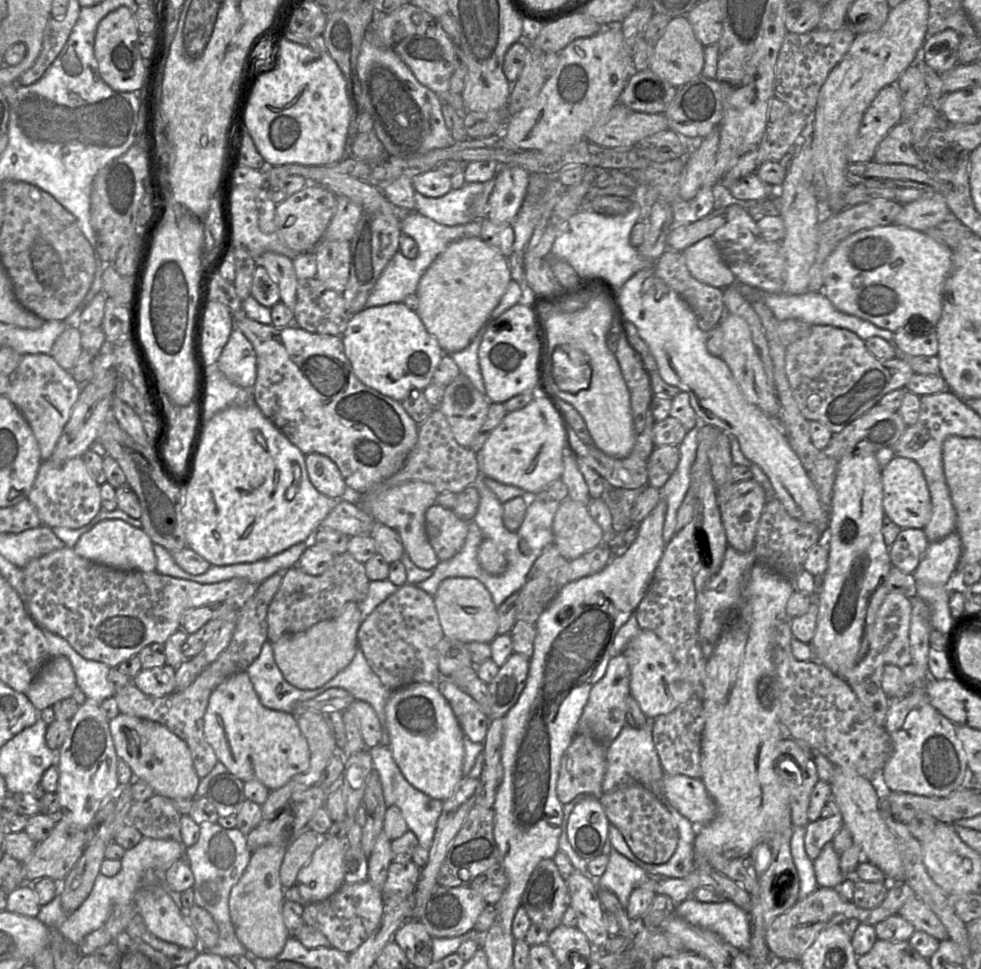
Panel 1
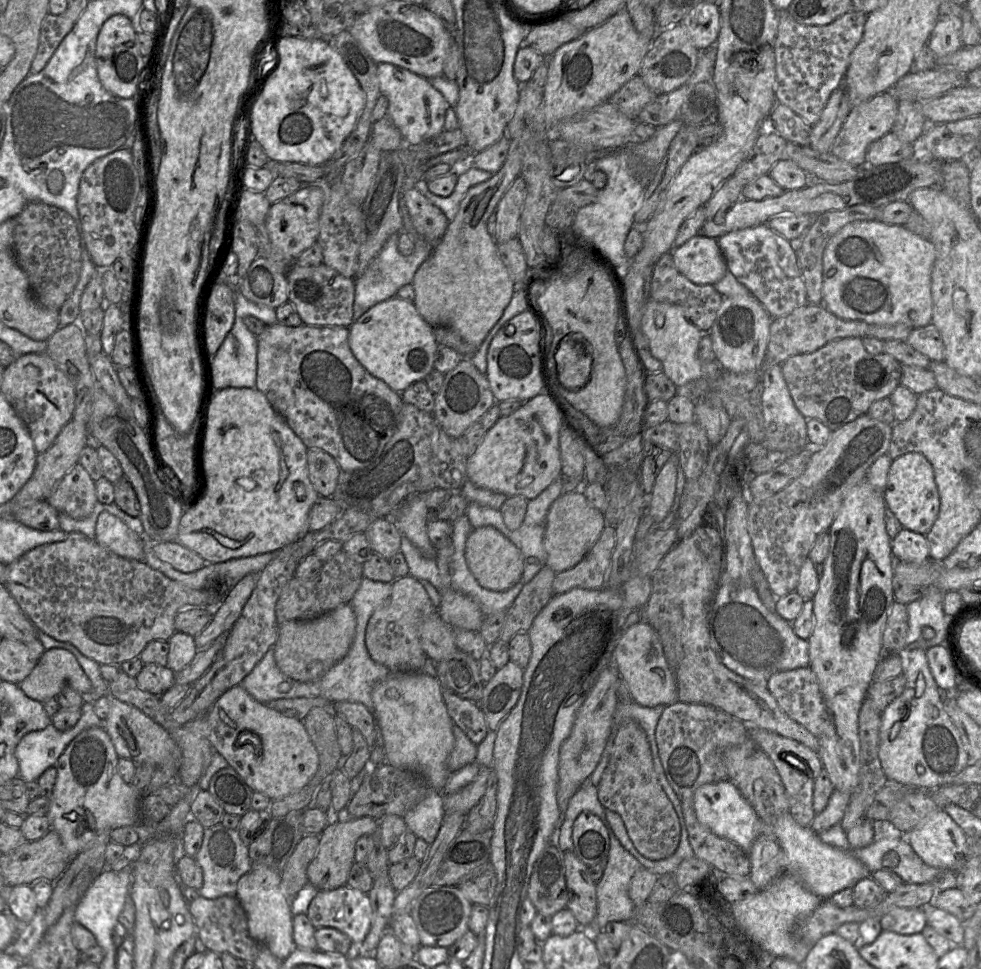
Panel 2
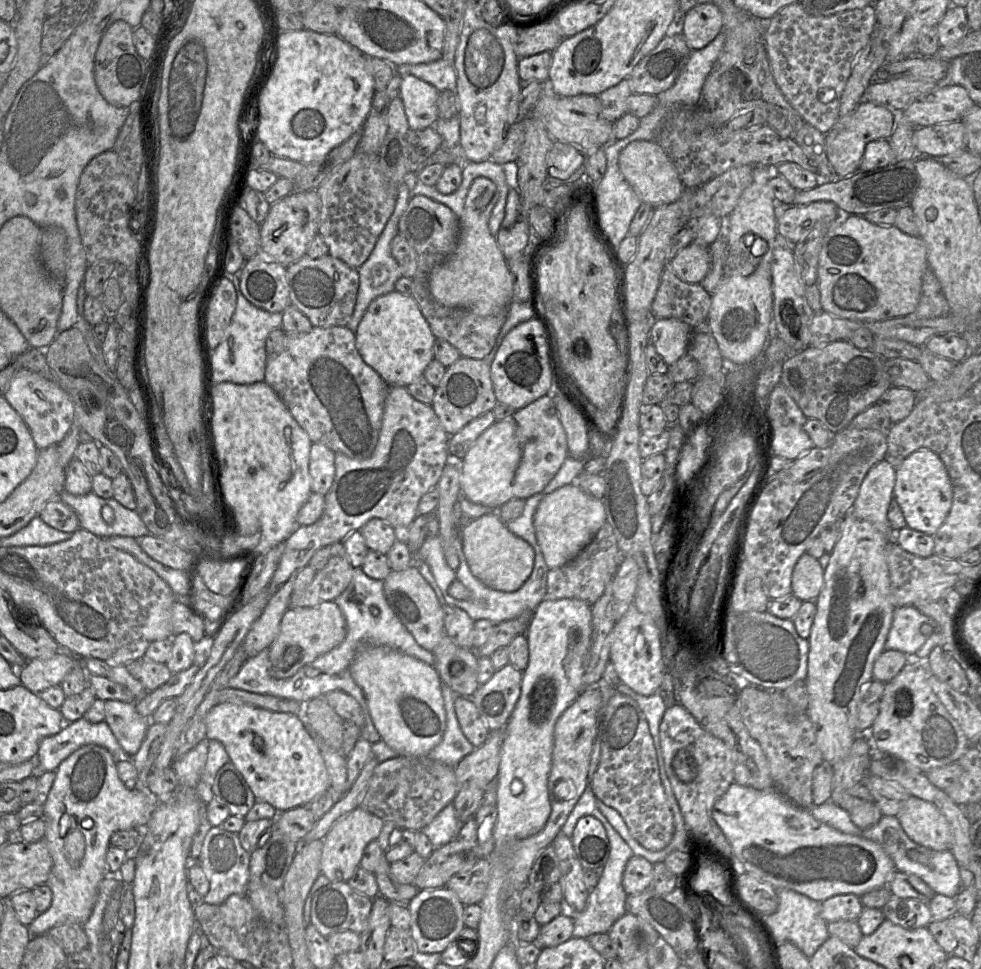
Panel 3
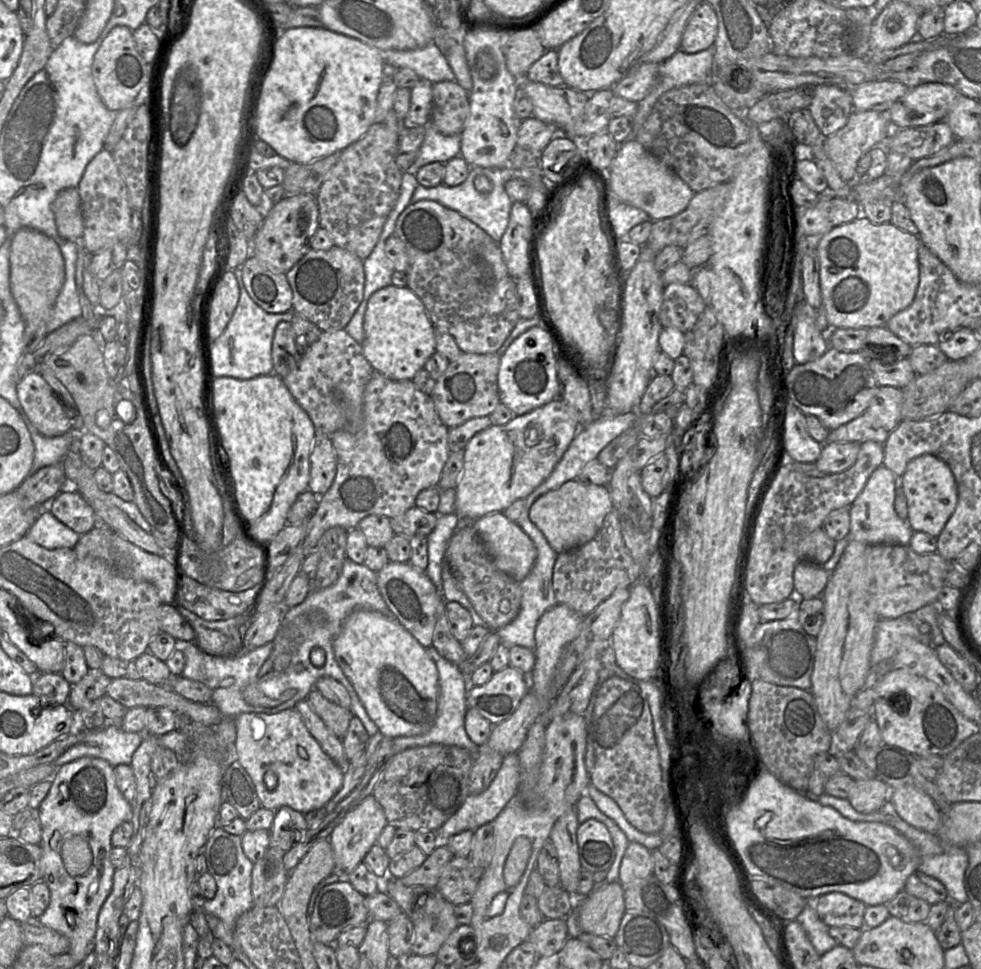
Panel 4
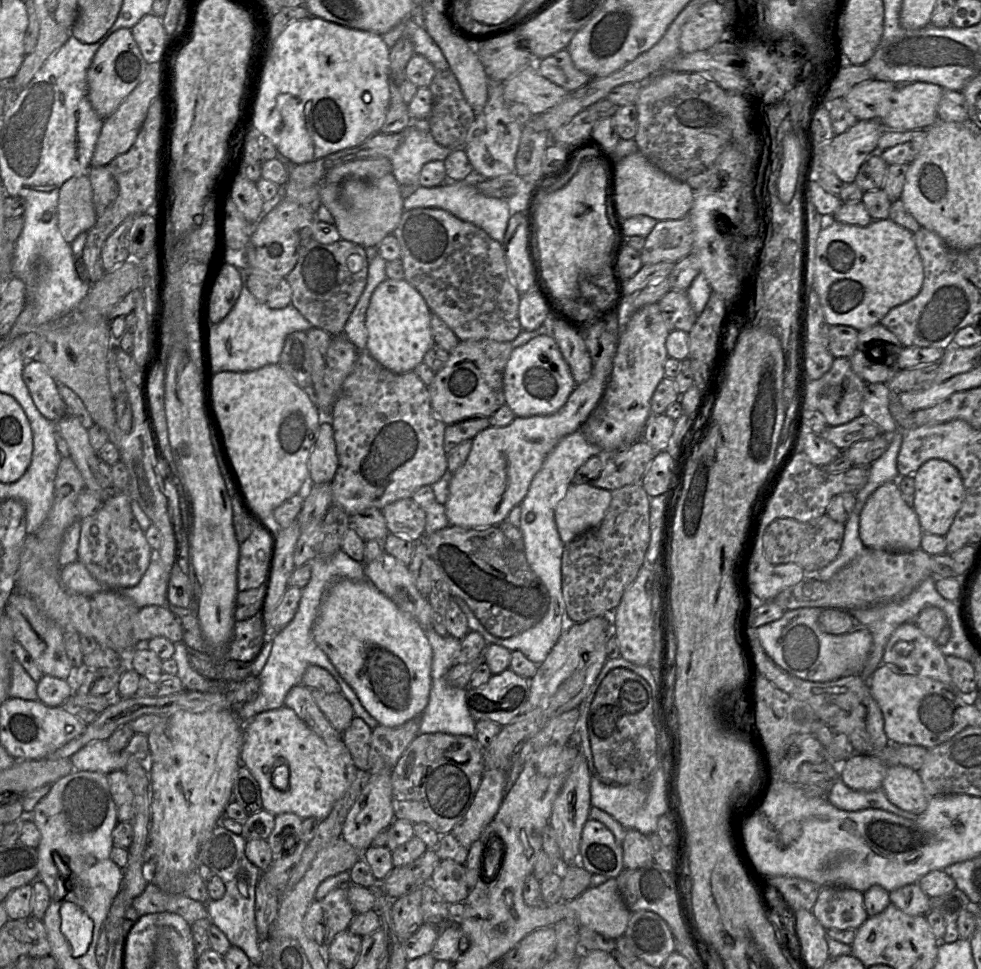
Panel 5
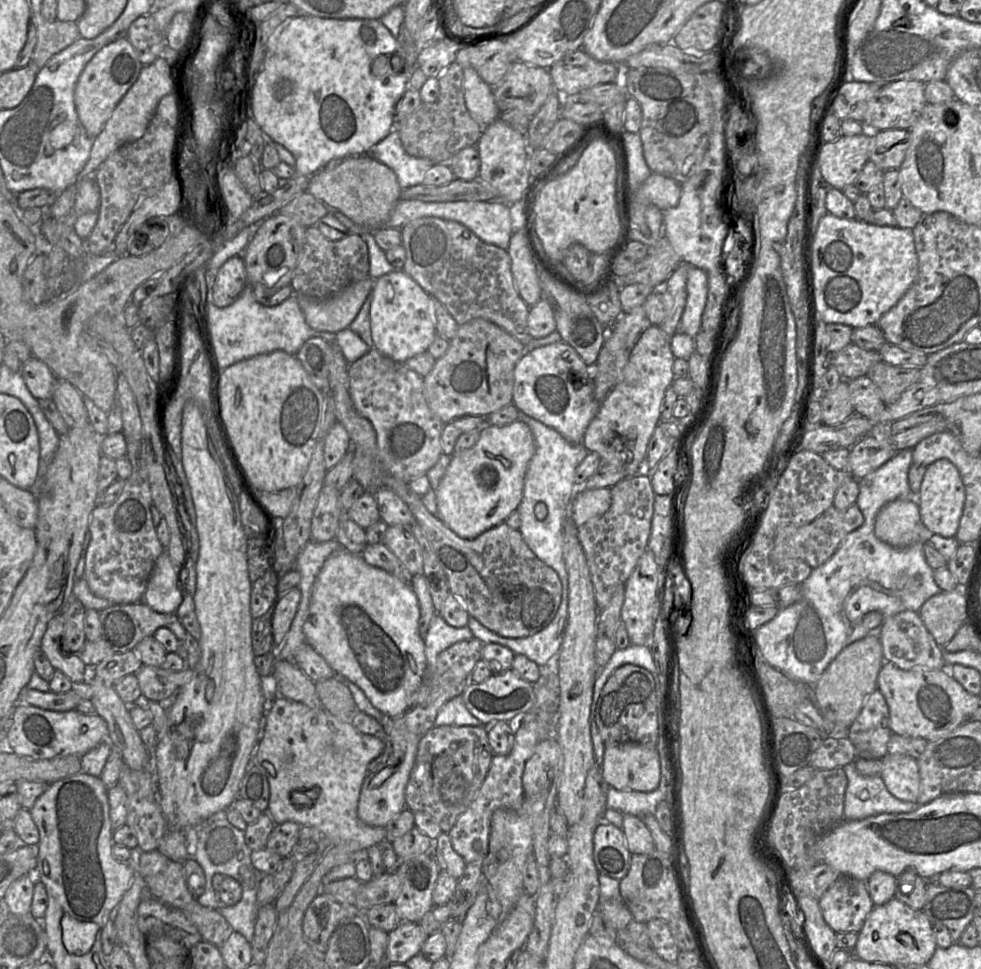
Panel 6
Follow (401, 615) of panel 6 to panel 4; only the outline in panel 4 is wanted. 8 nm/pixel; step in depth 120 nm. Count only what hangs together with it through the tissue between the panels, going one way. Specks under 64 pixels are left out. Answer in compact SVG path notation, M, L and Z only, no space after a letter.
M355 610L344 621L333 649L337 663L383 735L390 738L416 736L432 728L437 715L438 671L426 648L399 621L393 622L378 611Z

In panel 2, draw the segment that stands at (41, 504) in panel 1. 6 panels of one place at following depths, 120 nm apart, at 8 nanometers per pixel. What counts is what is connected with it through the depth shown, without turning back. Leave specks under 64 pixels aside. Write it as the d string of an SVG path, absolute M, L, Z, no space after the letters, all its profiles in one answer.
M80 463L75 464L59 481L46 501L74 519L84 519L98 502L96 485Z

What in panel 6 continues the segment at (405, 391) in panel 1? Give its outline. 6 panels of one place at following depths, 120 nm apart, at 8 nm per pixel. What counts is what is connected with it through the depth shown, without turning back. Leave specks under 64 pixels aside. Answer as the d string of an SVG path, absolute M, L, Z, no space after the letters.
M395 270L374 281L370 321L374 348L400 363L428 351L436 336L432 297L404 271Z

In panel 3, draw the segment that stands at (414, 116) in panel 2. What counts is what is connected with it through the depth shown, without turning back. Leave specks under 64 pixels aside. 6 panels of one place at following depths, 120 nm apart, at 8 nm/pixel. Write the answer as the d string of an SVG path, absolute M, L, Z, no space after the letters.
M409 73L401 74L401 97L409 128L420 130L438 120L439 90L432 84Z

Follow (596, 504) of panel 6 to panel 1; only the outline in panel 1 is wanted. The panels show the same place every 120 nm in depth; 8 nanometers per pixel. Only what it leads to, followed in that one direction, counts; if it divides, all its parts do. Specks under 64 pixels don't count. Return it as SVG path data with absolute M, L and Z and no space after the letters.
M570 498L560 502L552 525L553 545L572 561L604 541L601 527L591 517L587 504Z

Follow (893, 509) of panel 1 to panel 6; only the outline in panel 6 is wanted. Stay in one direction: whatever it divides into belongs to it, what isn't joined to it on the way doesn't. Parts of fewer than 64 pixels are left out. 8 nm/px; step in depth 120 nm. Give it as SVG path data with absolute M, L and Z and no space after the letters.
M940 459L927 466L920 492L915 498L927 534L936 534L944 538L955 537L964 509L965 488L954 464L947 459Z

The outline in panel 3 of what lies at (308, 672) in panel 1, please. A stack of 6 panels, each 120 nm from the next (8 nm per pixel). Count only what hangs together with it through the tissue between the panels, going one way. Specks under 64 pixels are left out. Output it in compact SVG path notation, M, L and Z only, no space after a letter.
M334 601L323 602L315 607L290 607L283 615L277 638L269 649L269 673L276 679L291 678L297 671L319 656L338 646L346 636L344 616Z

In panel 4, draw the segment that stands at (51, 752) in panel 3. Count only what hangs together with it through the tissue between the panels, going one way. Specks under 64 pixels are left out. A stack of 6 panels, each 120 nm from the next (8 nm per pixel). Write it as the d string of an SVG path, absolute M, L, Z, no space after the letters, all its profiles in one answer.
M107 724L99 729L89 730L84 739L67 749L54 764L64 764L82 757L95 757L107 761L115 767L119 764L131 765L132 756L143 741L143 732L125 732L119 724Z

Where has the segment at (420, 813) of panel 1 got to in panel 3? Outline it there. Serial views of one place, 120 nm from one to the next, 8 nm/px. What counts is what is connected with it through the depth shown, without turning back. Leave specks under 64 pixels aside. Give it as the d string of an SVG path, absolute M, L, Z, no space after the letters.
M449 804L421 832L429 838L434 848L439 848L458 838L463 823L458 819L453 804Z

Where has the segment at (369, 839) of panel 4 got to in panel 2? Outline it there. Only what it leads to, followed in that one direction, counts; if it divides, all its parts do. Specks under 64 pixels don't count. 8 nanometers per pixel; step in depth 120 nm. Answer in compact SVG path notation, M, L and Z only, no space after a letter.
M333 815L332 821L319 835L317 853L307 868L308 883L319 891L334 890L347 885L350 870L355 863L355 845L364 836L371 836L379 829L379 821L372 817L349 818L344 815Z

